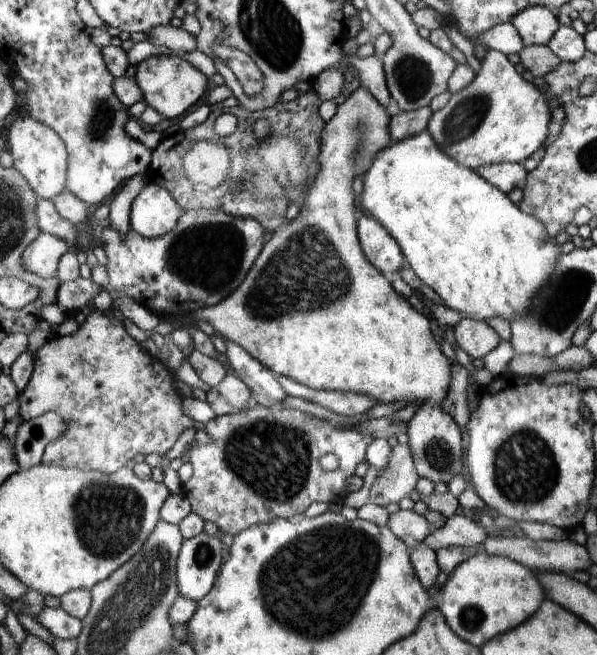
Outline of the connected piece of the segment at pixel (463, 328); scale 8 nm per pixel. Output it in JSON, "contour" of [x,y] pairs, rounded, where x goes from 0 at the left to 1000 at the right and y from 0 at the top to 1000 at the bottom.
{"contour":[[[776,482],[759,499],[767,528],[791,548],[811,547],[839,521],[838,513],[816,492]]]}

